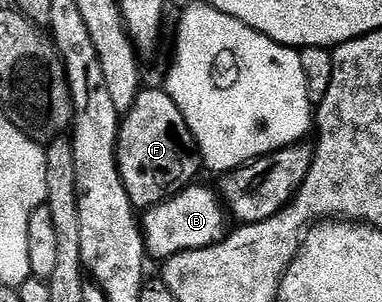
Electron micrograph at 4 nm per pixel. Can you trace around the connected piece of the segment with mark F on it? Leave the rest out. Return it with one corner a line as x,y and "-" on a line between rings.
142,87
141,93
135,98
135,106
131,106
131,110
124,113
121,128
117,131
117,165
129,200
137,210
154,208
156,204
169,200
200,177
197,175
203,172
201,149
197,147
195,138
187,126
187,118
183,118
183,110
175,106
164,87

